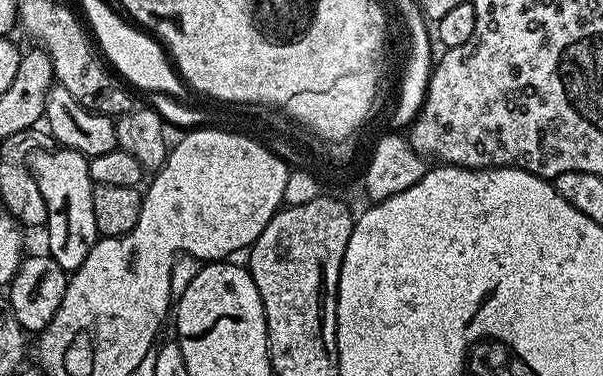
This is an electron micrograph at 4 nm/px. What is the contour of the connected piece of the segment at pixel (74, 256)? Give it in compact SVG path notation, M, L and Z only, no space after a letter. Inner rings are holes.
M61 147L55 148L55 153L46 161L46 169L37 170L36 176L40 195L44 195L46 204L46 245L48 255L55 261L66 274L71 274L88 259L88 251L98 242L98 228L96 227L96 211L92 211L92 195L94 194L95 183L90 177L90 162L83 153L77 153L71 149Z

